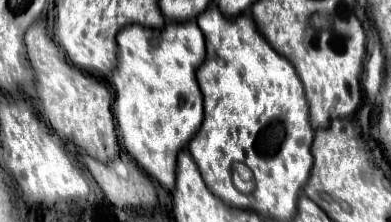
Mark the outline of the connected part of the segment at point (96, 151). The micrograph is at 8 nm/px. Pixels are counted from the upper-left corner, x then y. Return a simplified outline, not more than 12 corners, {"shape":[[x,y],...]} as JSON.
{"shape":[[37,21],[25,35],[51,129],[101,163],[119,155],[113,95]]}

